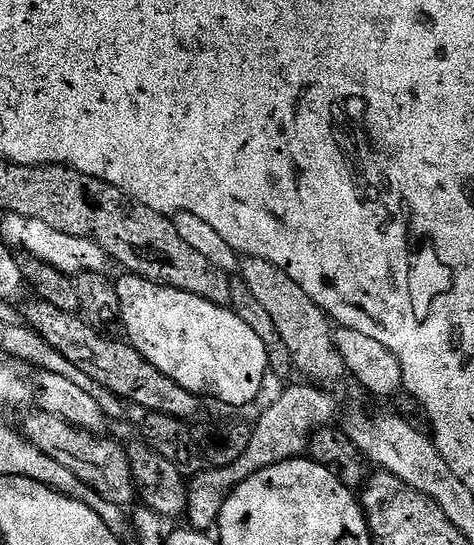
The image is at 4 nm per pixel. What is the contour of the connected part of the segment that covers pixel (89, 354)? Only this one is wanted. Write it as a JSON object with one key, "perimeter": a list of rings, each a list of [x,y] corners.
{"perimeter":[[[37,298],[27,302],[24,320],[32,331],[72,362],[81,373],[88,374],[93,382],[106,387],[127,405],[135,404],[143,408],[141,411],[146,414],[159,412],[187,422],[193,421],[193,416],[197,414],[199,397],[172,382],[168,374],[160,374],[160,370],[156,370],[156,366],[152,366],[152,362],[148,362],[125,339],[110,340],[114,338],[107,333],[97,332],[81,316],[60,310],[60,306],[52,306],[52,302]]]}

